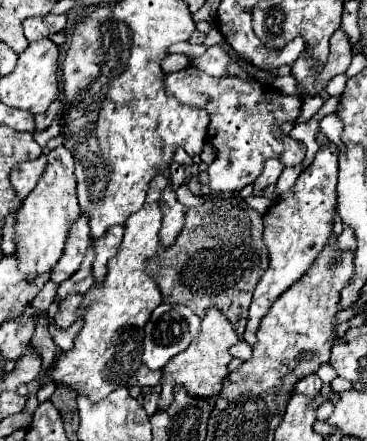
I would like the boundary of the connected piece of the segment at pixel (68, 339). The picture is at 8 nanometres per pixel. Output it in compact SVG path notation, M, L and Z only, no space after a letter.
M48 317L48 330L50 335L52 335L52 339L54 339L54 343L62 349L62 351L70 351L70 347L72 347L72 341L74 341L74 337L78 335L78 331L82 329L82 319L76 319L72 325L70 325L70 329L66 329L63 331L58 331L55 333L55 325L53 318Z

